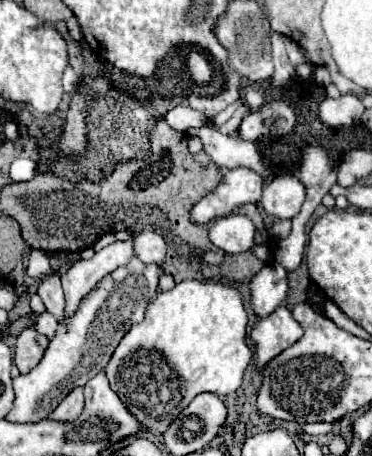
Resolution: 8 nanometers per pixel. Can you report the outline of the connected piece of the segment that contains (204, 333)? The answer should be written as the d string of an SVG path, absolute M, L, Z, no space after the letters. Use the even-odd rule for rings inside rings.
M182 281L174 289L160 293L154 301L150 301L144 321L136 323L122 337L110 363L106 365L110 387L120 399L126 399L126 409L134 415L134 419L138 419L140 425L154 435L164 435L170 423L198 393L208 391L214 395L230 395L240 387L242 375L252 359L252 351L246 345L246 323L248 315L240 293L234 287L220 281ZM140 351L146 351L150 357L158 357L160 361L136 361Z

